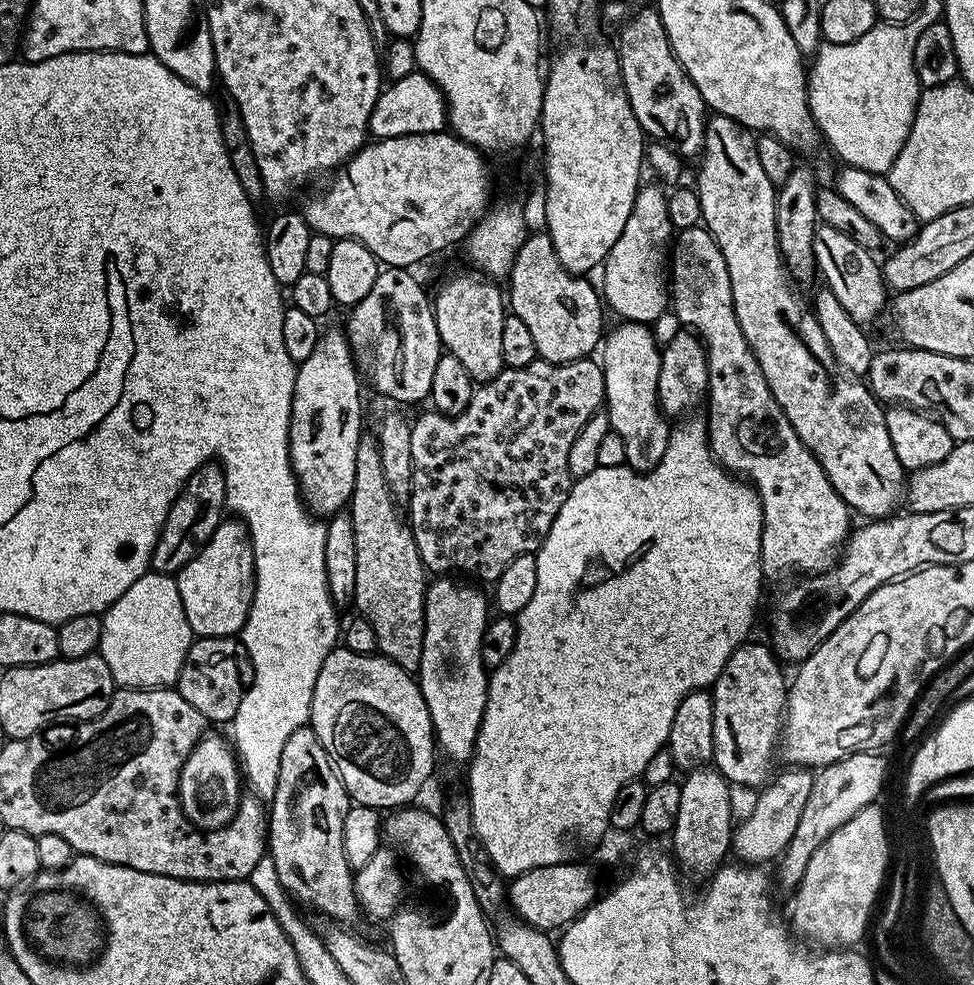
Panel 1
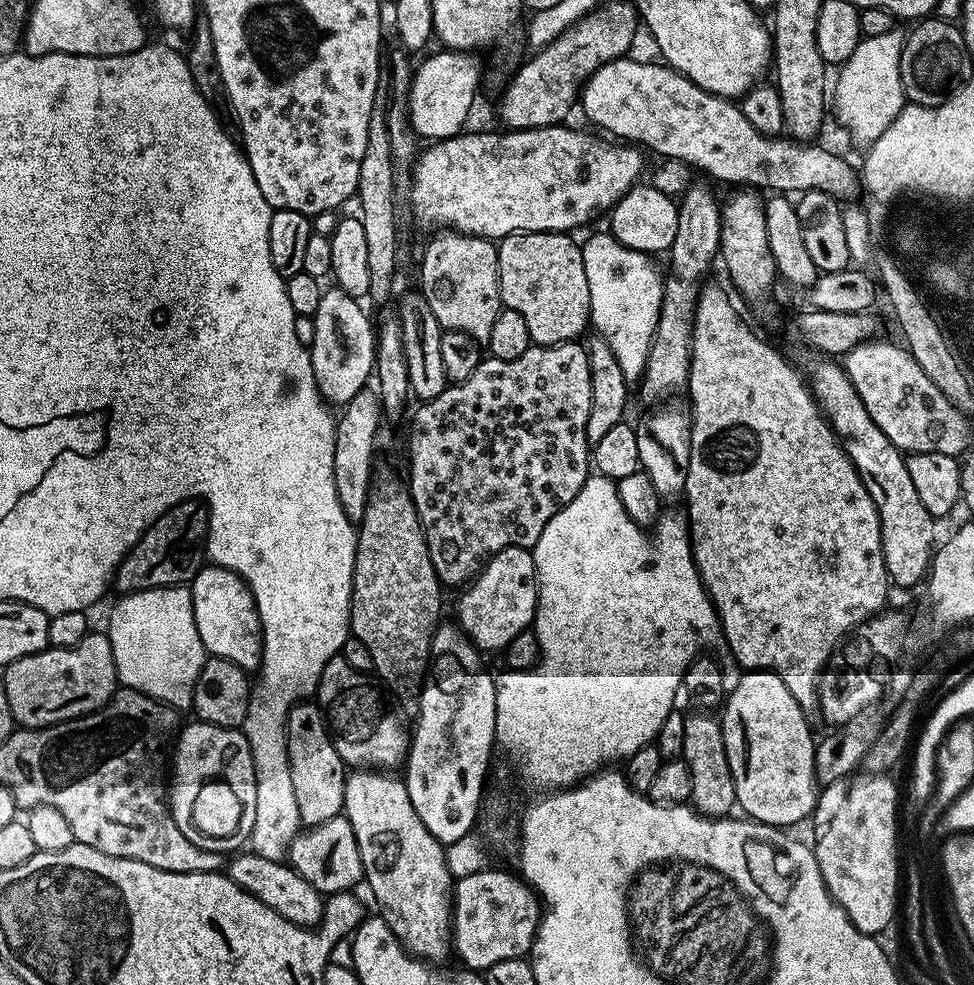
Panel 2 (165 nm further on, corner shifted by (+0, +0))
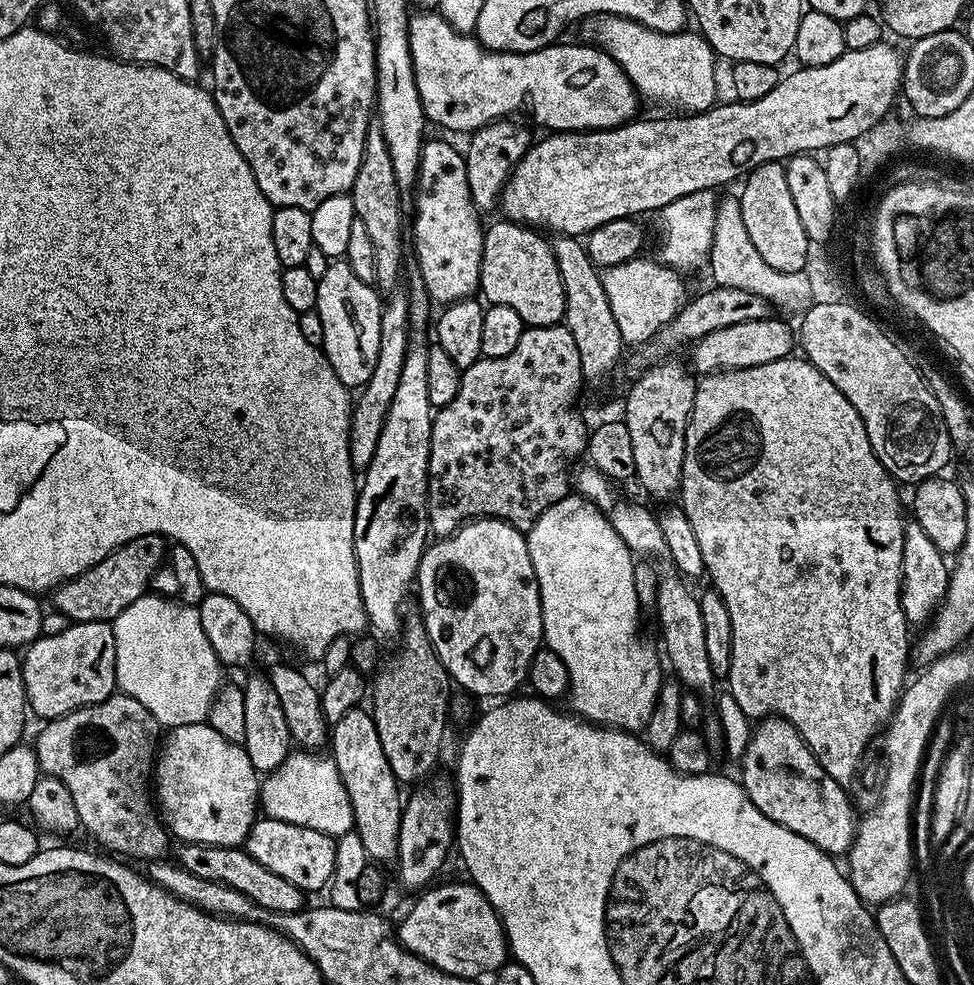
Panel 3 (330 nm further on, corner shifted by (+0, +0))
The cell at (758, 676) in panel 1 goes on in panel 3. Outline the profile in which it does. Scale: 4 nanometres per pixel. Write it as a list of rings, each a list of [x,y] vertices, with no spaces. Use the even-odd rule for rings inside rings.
[[[778,715],[765,716],[753,727],[749,744],[739,761],[739,779],[746,794],[766,818],[811,840],[829,854],[847,853],[856,834],[857,817],[852,817],[845,785],[838,783],[814,758],[811,748],[790,722]]]

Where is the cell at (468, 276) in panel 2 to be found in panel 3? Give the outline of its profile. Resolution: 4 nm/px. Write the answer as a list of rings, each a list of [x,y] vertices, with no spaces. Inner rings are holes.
[[[425,139],[420,152],[420,169],[414,189],[416,195],[416,221],[412,224],[412,238],[416,242],[415,265],[426,282],[430,298],[440,306],[470,299],[480,292],[482,274],[482,250],[484,249],[485,225],[480,225],[481,213],[477,211],[471,198],[470,185],[466,176],[465,153],[444,140]]]

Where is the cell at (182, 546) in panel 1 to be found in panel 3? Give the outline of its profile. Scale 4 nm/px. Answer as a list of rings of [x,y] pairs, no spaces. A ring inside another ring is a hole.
[[[146,534],[126,542],[118,550],[114,550],[102,562],[90,566],[82,574],[78,574],[73,580],[65,584],[59,584],[51,593],[51,607],[55,611],[65,615],[71,622],[98,622],[103,620],[111,622],[116,615],[130,602],[134,602],[139,596],[145,595],[153,583],[153,577],[166,560],[165,537]]]

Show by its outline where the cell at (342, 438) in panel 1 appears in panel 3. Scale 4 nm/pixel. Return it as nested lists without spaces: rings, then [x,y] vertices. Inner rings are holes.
[[[333,259],[318,280],[318,302],[314,310],[322,320],[322,351],[330,366],[334,366],[334,374],[338,374],[350,390],[363,388],[370,374],[374,374],[374,362],[378,362],[381,307],[381,293],[373,285],[362,282],[362,278],[350,270],[347,259]]]

